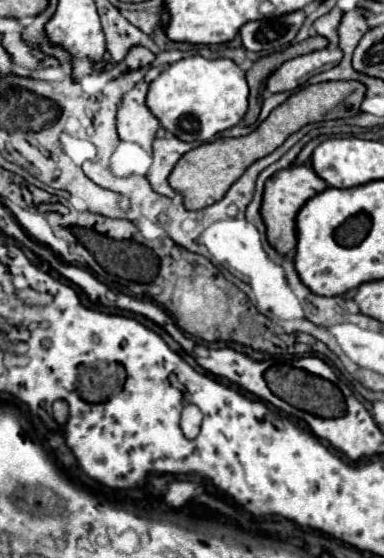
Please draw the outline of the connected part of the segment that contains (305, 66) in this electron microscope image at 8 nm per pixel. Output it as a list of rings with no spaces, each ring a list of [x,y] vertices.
[[[321,49],[321,51],[313,51],[307,55],[299,55],[295,59],[285,61],[277,71],[273,71],[267,79],[267,93],[279,93],[279,91],[293,91],[301,85],[301,77],[319,71],[319,69],[327,69],[331,65],[337,65],[337,61],[341,61],[337,55],[333,55],[329,49]]]

